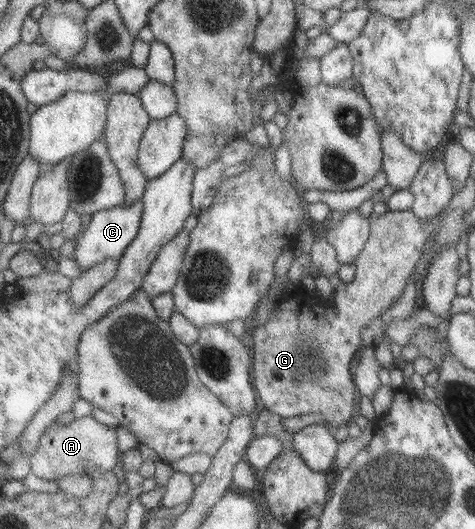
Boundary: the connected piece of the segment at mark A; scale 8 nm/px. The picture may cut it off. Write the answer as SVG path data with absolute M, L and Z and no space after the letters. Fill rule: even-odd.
M91 414L75 419L67 425L53 424L41 438L41 443L32 459L32 472L47 481L58 481L68 475L84 475L87 469L100 469L103 473L113 471L121 463L119 428L111 428L97 421Z

